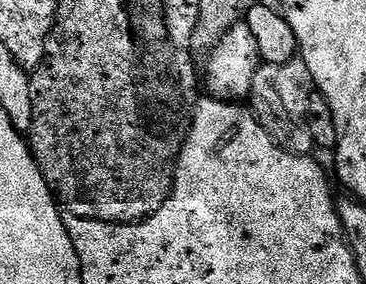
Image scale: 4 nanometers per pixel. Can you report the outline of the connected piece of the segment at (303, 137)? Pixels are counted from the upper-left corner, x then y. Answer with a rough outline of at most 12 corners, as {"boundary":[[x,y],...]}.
{"boundary":[[261,64],[247,102],[284,150],[315,147],[311,70]]}

